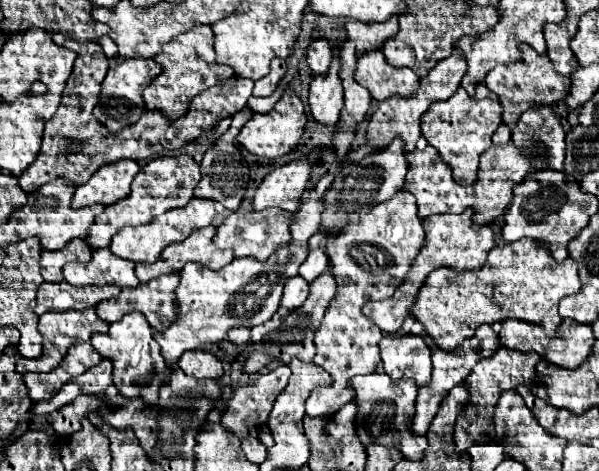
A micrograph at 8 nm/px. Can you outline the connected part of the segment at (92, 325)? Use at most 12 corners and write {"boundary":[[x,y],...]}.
{"boundary":[[95,307],[39,317],[43,355],[19,357],[17,371],[59,367],[75,339],[89,341],[109,323]]}

